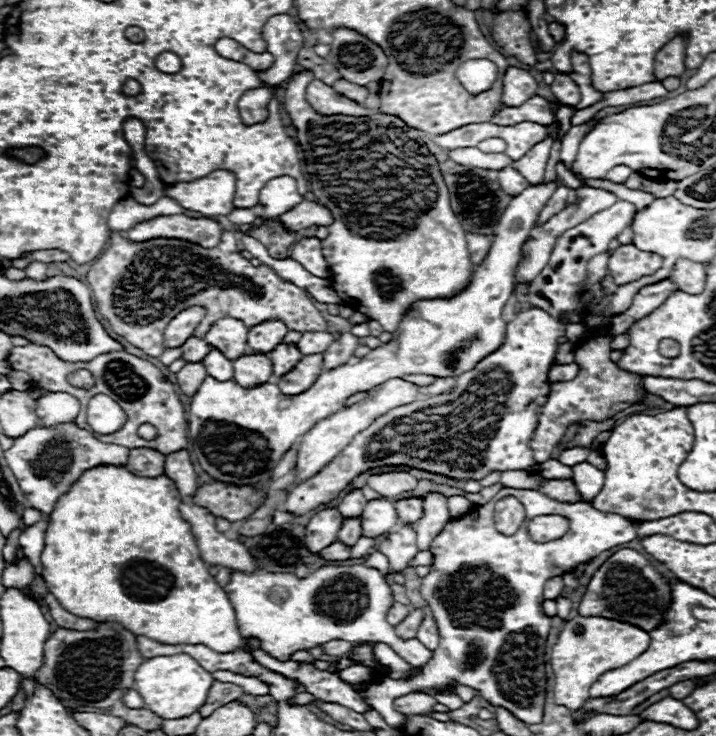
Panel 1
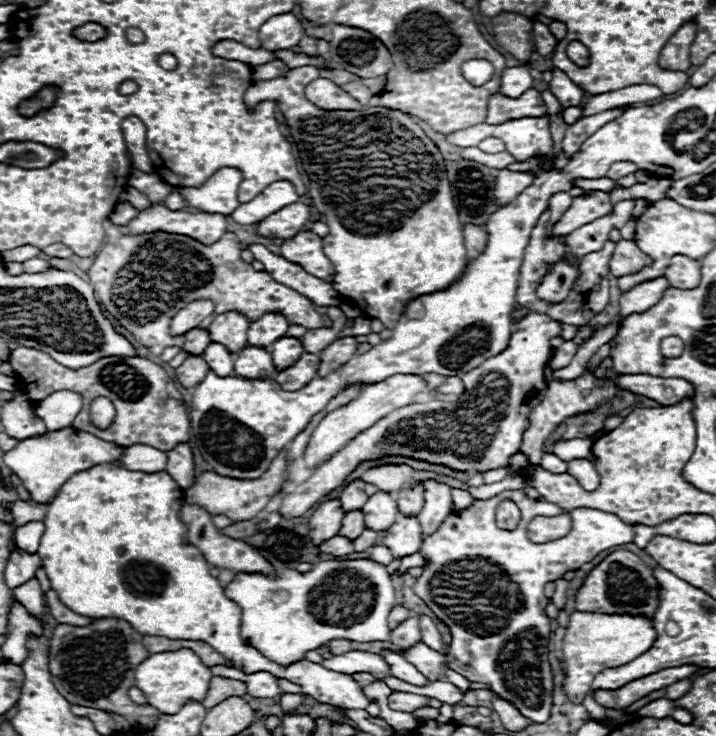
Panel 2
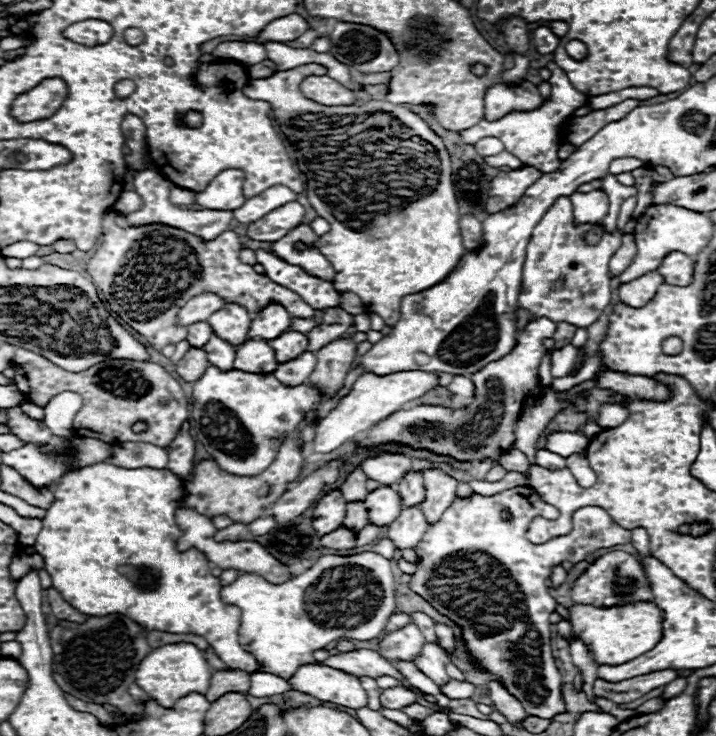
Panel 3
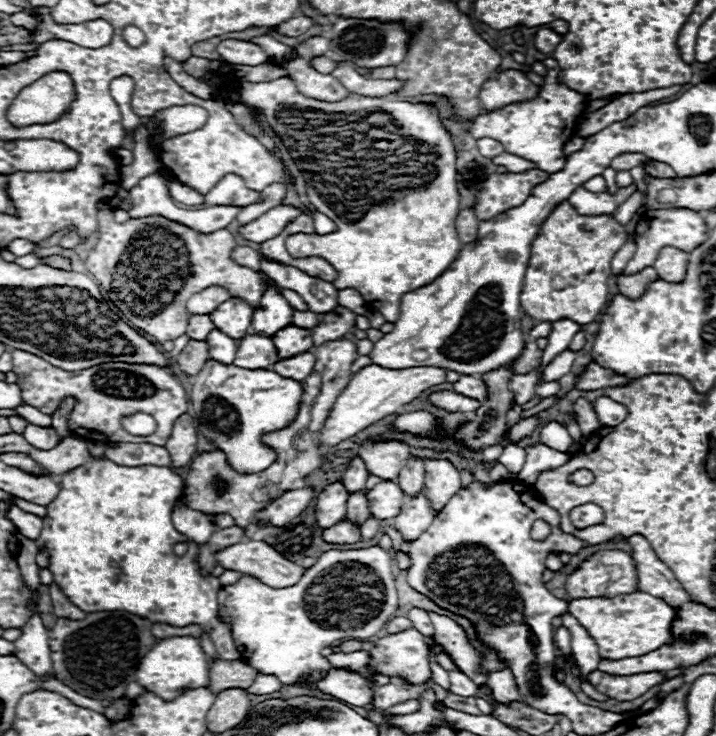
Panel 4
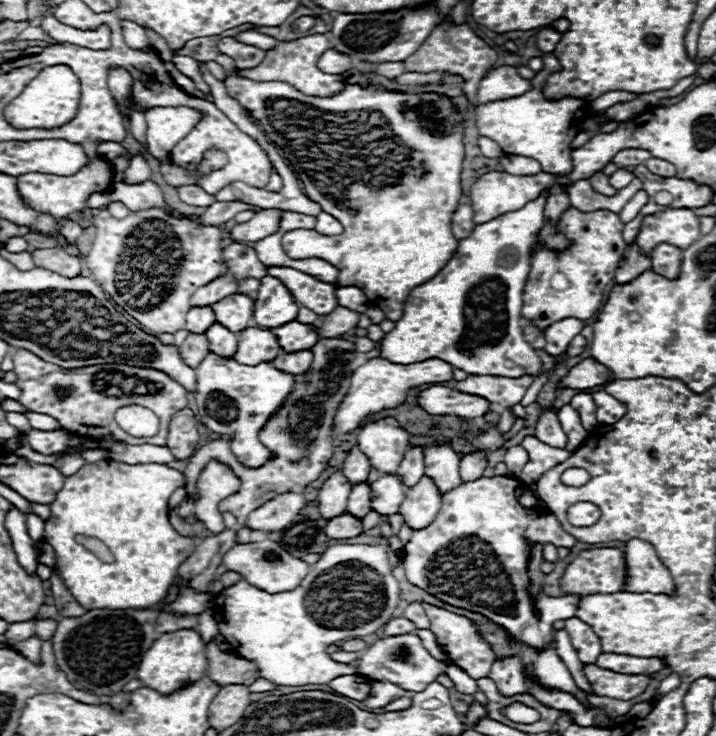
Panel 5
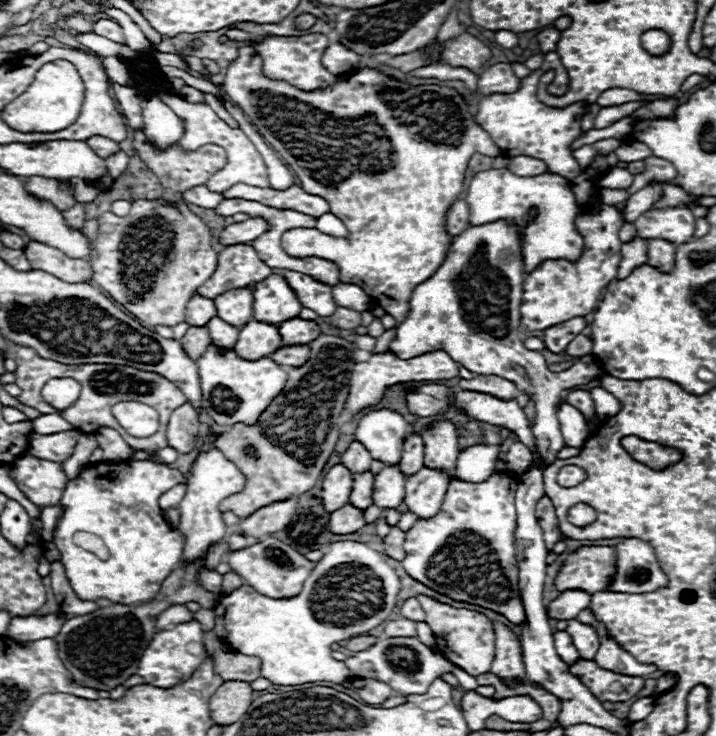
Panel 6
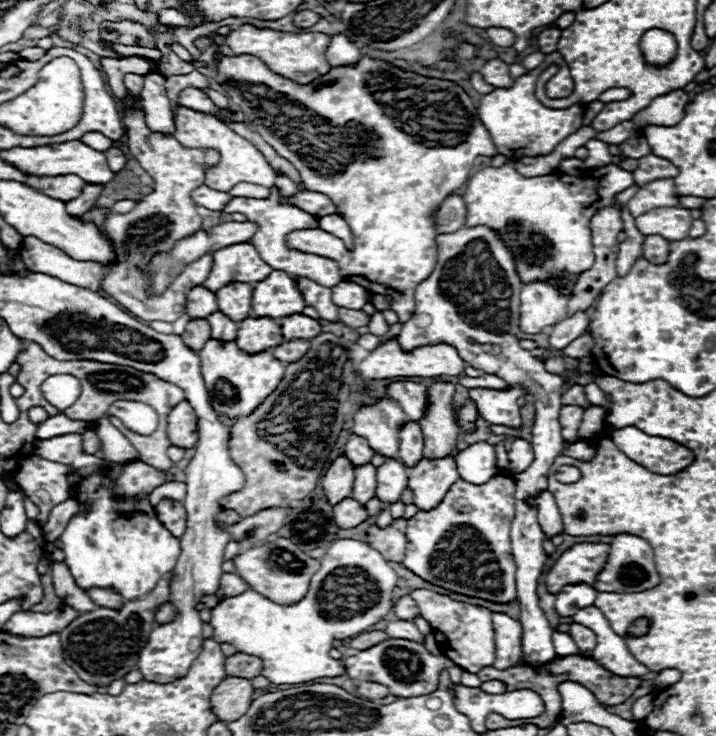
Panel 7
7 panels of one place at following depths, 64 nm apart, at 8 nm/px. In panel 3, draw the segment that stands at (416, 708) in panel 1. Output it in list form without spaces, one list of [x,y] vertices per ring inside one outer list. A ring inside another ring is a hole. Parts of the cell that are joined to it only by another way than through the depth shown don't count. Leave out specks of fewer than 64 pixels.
[[[400,686],[386,688],[380,692],[380,706],[384,706],[384,708],[396,708],[398,710],[398,708],[404,708],[412,702],[416,702],[416,696],[410,690],[400,688]]]

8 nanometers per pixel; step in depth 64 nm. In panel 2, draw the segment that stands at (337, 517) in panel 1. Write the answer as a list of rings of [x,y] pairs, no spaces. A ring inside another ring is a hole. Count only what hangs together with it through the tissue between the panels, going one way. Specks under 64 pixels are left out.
[[[338,498],[322,502],[310,518],[312,542],[322,544],[328,538],[332,538],[334,534],[338,534],[340,526],[342,526],[342,518],[344,518],[344,510],[342,510],[342,502]]]

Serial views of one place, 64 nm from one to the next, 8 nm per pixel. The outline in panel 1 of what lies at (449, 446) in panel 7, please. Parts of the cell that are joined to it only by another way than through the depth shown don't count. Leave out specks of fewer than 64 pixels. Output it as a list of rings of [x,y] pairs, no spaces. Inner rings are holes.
[[[430,492],[424,498],[424,514],[416,522],[418,550],[428,550],[430,542],[446,526],[448,520],[450,520],[450,514],[448,514],[448,498],[444,494]]]

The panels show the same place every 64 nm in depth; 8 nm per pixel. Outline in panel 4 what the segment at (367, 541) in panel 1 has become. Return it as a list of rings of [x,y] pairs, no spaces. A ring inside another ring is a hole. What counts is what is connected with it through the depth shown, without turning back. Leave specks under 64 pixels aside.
[[[370,516],[370,518],[360,526],[362,540],[370,540],[370,538],[374,538],[374,536],[378,534],[378,530],[380,530],[380,520],[374,518],[374,516]]]

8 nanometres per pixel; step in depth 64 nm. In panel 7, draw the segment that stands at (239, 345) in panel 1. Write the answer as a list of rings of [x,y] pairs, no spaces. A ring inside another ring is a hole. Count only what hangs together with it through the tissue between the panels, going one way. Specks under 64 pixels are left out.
[[[230,282],[218,290],[216,302],[218,310],[240,322],[252,314],[252,286],[248,282]]]

